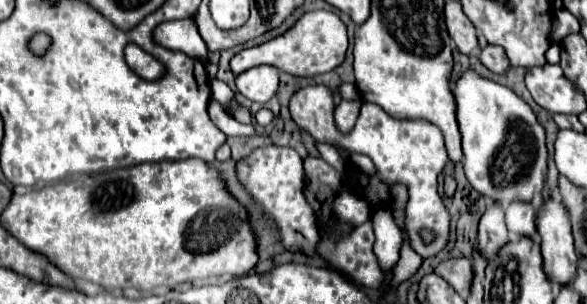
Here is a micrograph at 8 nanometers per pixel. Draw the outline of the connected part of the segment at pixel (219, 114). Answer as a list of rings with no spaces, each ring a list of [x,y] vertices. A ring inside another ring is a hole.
[[[211,99],[209,115],[211,115],[213,123],[215,123],[227,137],[235,137],[235,135],[255,135],[255,129],[253,129],[251,125],[243,125],[243,123],[235,121],[231,115],[225,113],[225,109],[221,107],[221,103],[217,103],[215,99]]]

